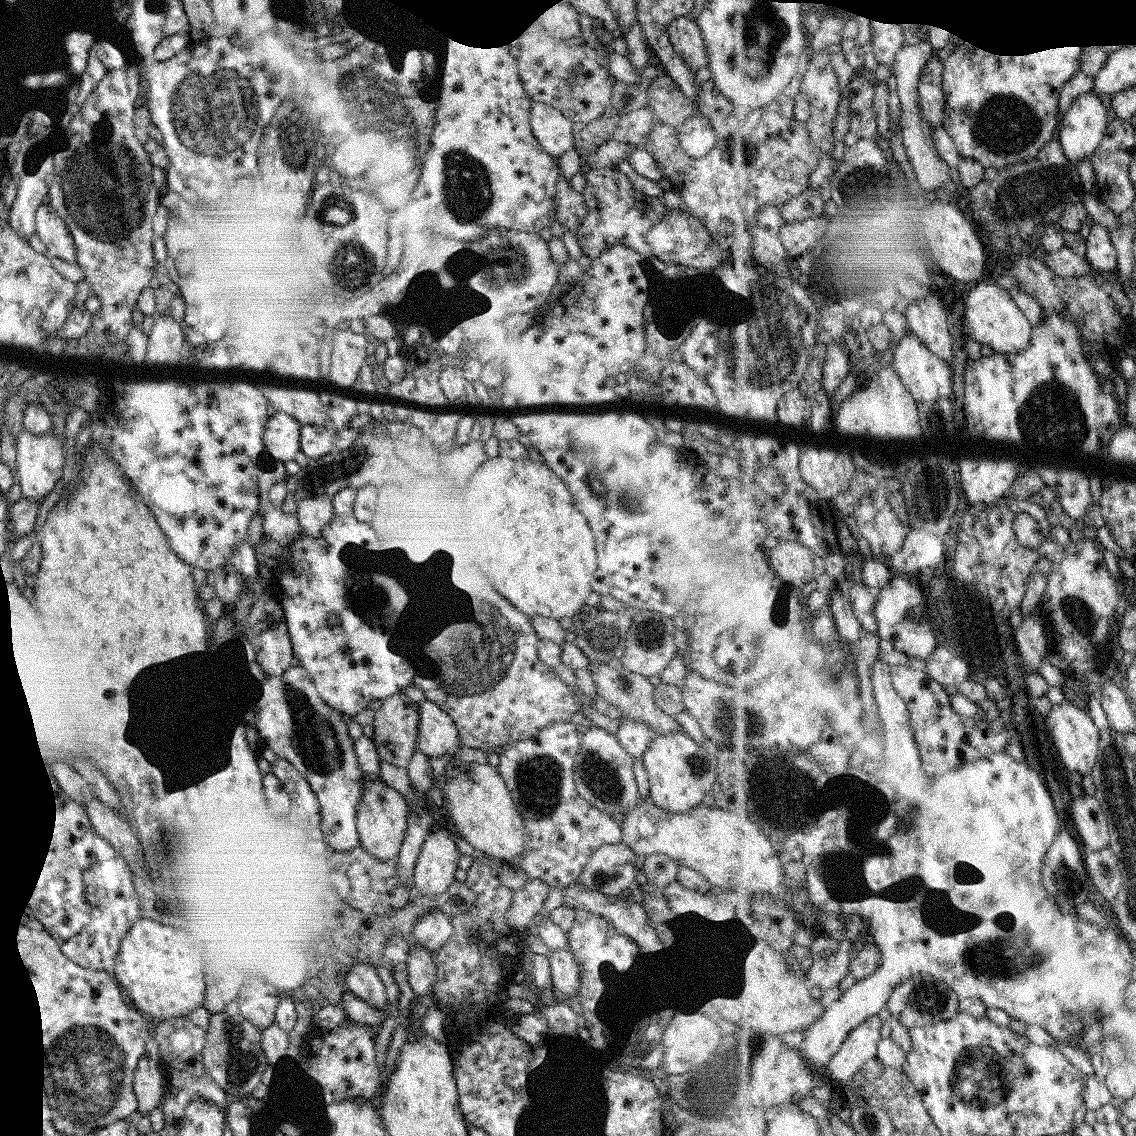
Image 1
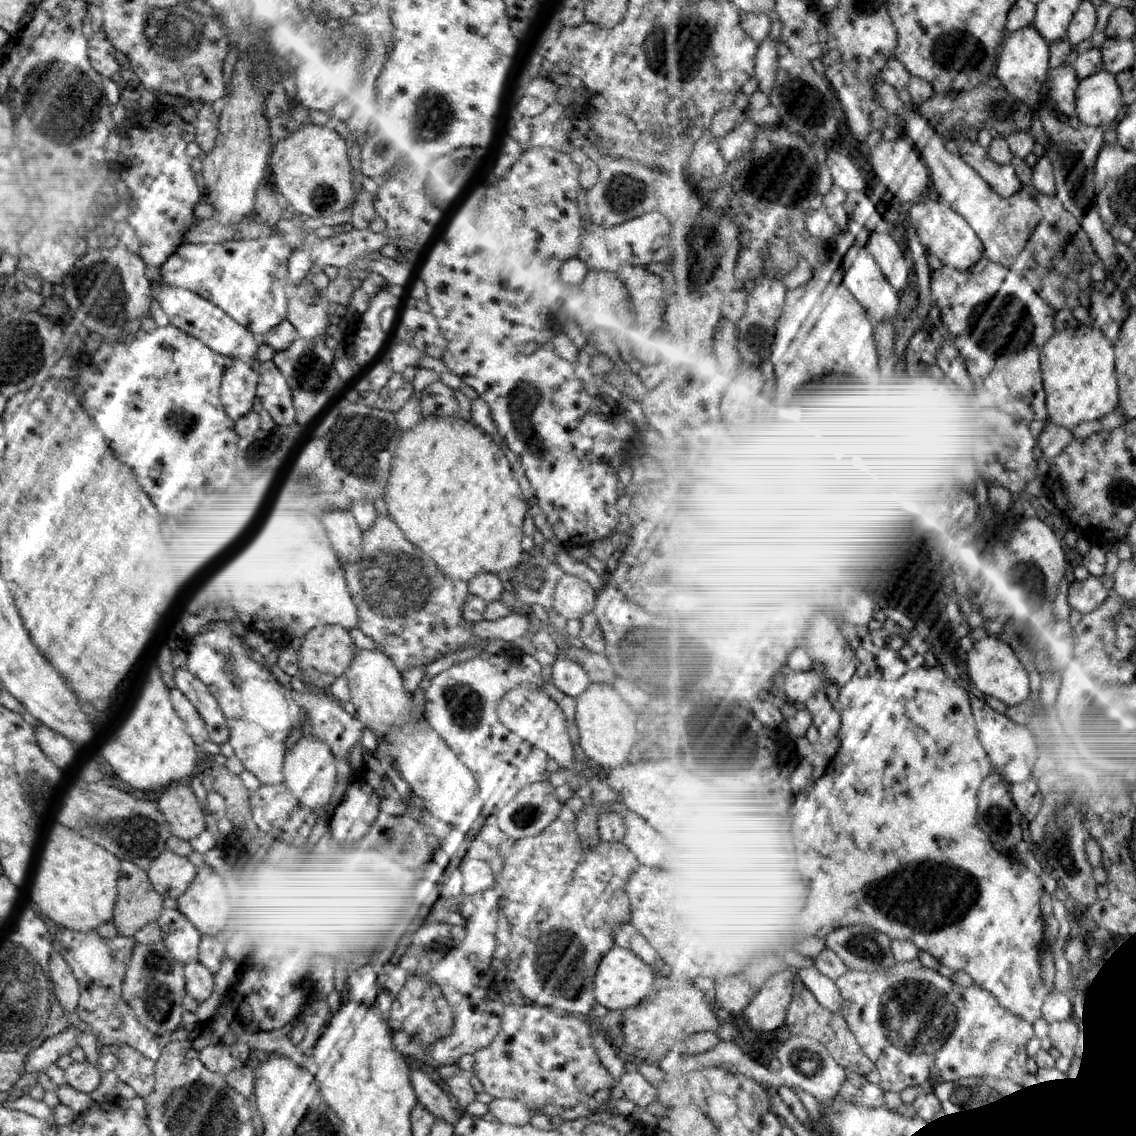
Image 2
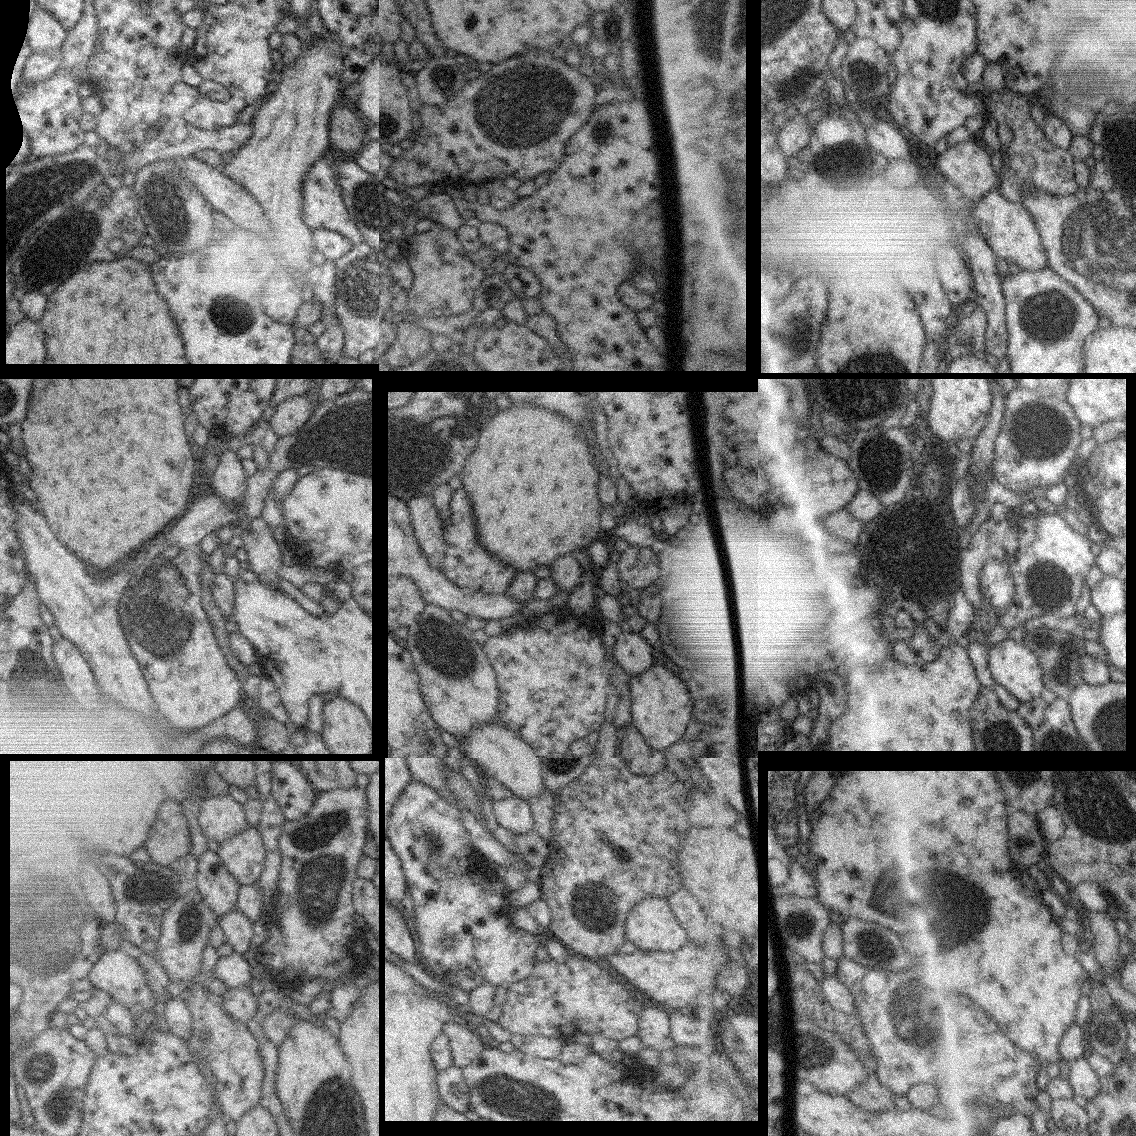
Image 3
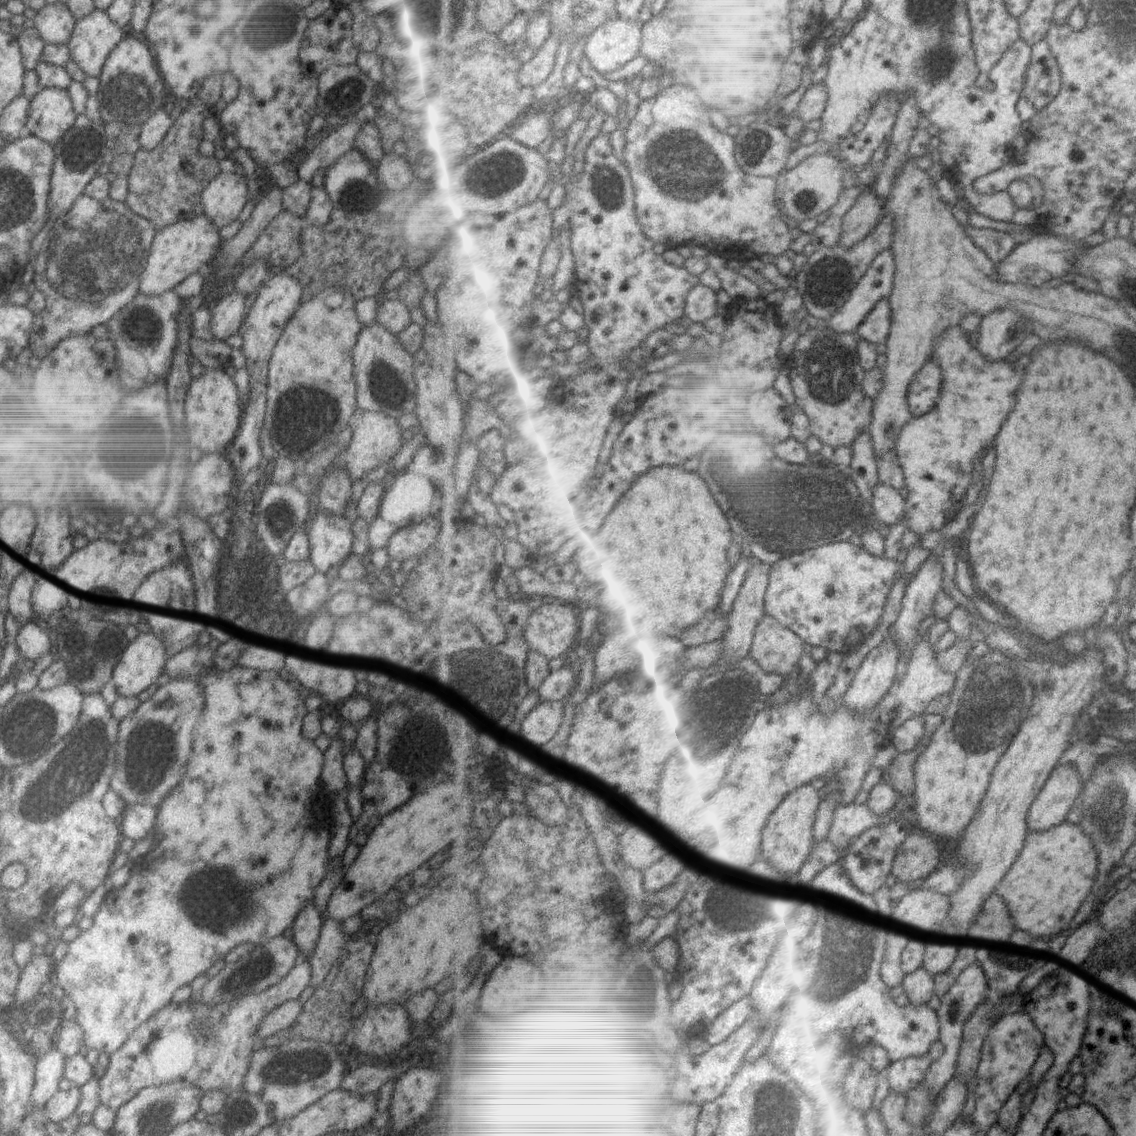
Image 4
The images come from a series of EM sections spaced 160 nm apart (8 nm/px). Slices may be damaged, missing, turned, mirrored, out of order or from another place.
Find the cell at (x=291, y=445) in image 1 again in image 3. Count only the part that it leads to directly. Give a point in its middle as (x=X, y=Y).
(x=280, y=298)

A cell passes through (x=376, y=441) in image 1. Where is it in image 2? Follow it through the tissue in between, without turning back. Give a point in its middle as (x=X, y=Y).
(x=263, y=451)

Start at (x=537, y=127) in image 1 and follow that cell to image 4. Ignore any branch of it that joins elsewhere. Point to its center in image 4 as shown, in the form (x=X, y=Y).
(x=617, y=43)

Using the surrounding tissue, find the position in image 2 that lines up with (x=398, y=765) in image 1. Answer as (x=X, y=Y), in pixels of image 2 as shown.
(x=324, y=699)

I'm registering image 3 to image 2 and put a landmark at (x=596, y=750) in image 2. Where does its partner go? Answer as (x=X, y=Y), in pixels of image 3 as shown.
(x=649, y=723)

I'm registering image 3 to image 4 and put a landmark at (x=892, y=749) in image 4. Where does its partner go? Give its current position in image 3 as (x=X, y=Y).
(x=253, y=664)

